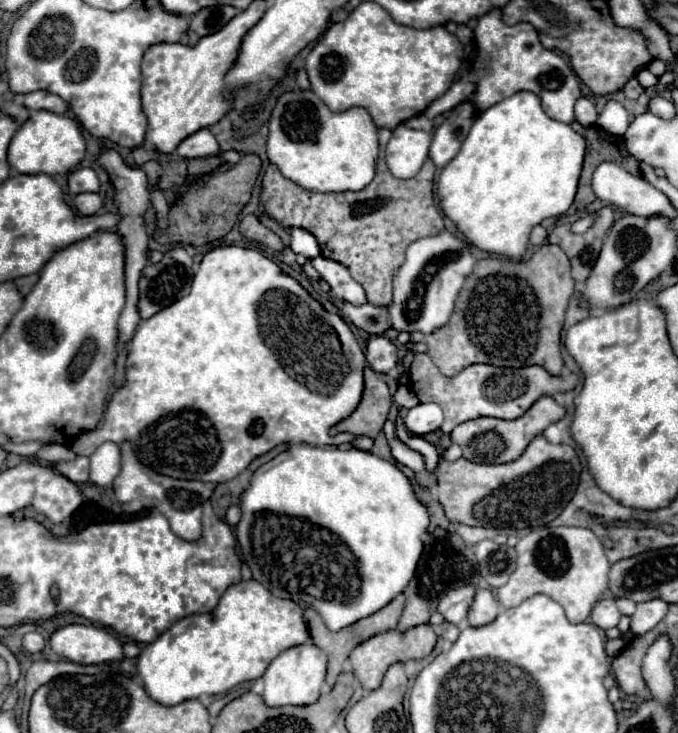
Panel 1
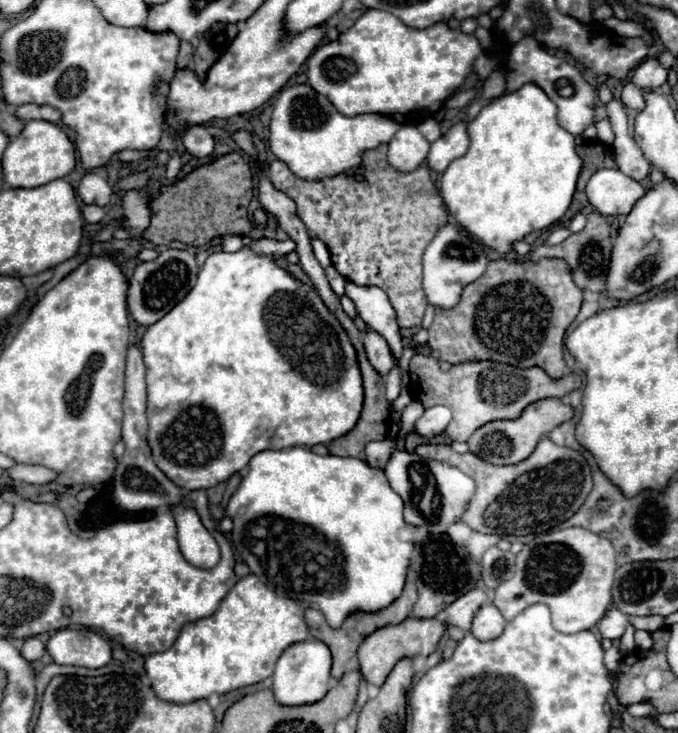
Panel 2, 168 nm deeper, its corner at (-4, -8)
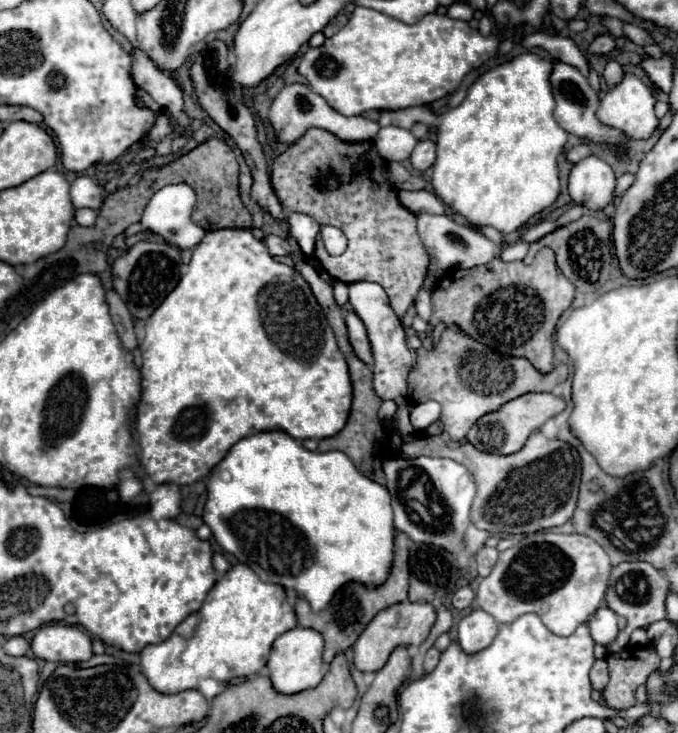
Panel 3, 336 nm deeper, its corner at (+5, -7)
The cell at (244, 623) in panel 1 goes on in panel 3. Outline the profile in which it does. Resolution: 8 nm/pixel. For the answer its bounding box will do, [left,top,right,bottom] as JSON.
[141,565,297,695]

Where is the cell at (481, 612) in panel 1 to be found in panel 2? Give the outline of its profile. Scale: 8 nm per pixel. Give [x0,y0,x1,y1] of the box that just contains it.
[470,604,506,642]

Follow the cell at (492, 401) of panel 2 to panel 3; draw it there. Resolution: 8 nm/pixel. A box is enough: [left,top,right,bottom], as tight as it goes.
[407,329,569,441]

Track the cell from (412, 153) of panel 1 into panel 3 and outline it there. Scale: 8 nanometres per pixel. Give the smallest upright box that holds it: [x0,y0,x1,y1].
[375,127,417,161]

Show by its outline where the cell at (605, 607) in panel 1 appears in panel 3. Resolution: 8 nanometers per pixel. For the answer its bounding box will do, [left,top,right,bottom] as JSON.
[587,607,619,645]

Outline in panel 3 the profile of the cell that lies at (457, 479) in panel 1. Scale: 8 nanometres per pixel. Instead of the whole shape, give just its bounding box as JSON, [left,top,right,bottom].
[403,431,581,533]

